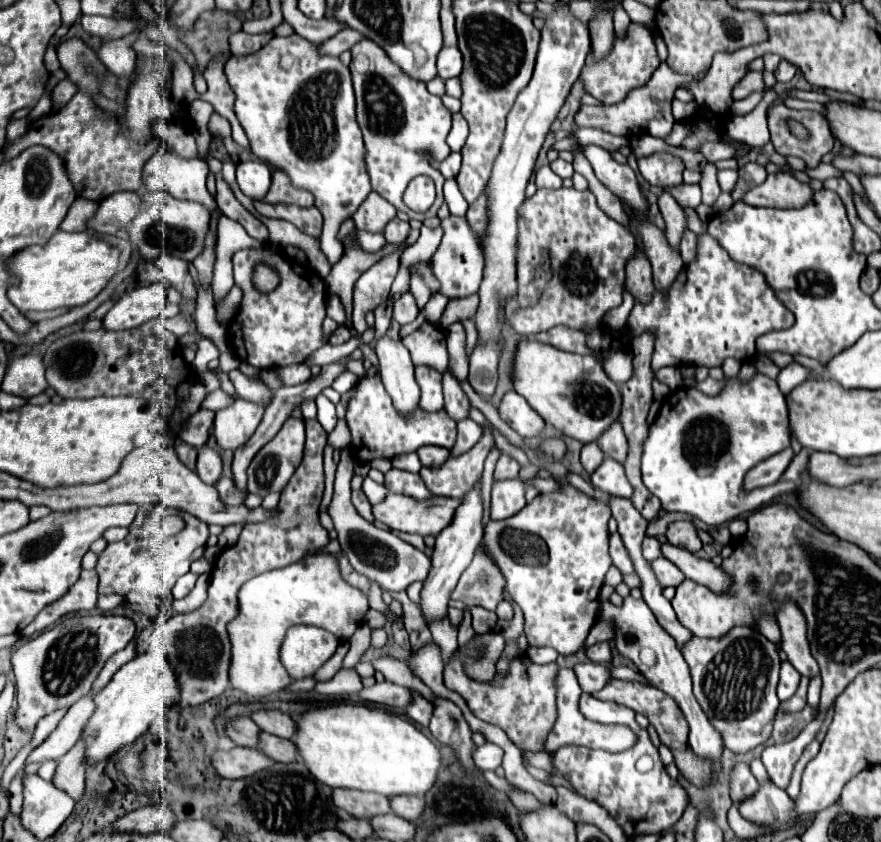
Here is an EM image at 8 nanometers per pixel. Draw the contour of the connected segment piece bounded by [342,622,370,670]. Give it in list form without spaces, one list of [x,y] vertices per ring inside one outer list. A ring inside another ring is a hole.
[[[364,622],[360,624],[358,632],[350,638],[350,650],[344,658],[344,664],[342,664],[342,670],[350,670],[354,668],[354,664],[362,658],[362,654],[368,650],[370,646],[370,626]]]

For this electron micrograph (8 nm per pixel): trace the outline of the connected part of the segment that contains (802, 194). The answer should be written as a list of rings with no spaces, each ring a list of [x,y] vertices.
[[[786,172],[768,174],[768,178],[746,190],[744,202],[750,206],[772,206],[772,208],[800,208],[812,196],[808,184],[798,182]]]

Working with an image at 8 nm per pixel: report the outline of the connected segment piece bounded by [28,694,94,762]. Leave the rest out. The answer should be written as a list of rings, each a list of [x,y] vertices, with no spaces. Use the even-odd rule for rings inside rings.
[[[92,694],[78,700],[60,720],[56,730],[38,748],[30,752],[28,762],[46,762],[46,760],[58,760],[60,756],[64,756],[76,744],[80,736],[80,728],[84,726],[92,710],[94,710]]]

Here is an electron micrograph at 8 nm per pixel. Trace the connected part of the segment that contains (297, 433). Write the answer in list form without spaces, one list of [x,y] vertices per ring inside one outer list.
[[[290,416],[280,428],[280,432],[264,448],[260,448],[260,452],[254,456],[248,468],[248,492],[264,498],[268,492],[282,490],[292,478],[296,466],[300,464],[302,452],[304,452],[304,420]]]

